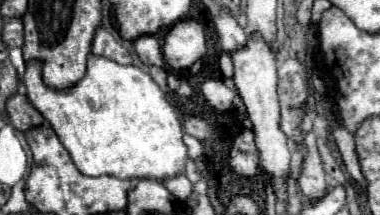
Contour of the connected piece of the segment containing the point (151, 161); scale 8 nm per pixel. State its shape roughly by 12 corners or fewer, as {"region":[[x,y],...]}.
{"region":[[87,56],[57,90],[21,82],[85,176],[181,174],[187,148],[149,72]]}

